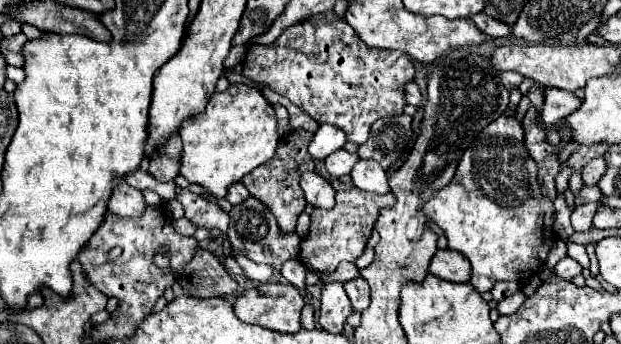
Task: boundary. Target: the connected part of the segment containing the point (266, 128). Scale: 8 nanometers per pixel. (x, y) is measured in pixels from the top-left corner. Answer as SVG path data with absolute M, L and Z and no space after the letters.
M232 84L223 93L213 93L207 109L193 119L185 121L181 131L183 139L183 161L181 161L181 175L189 179L191 183L203 185L209 189L215 197L225 197L227 187L241 181L243 175L251 173L261 163L267 163L277 149L279 135L277 135L277 117L273 111L273 105L251 85Z

